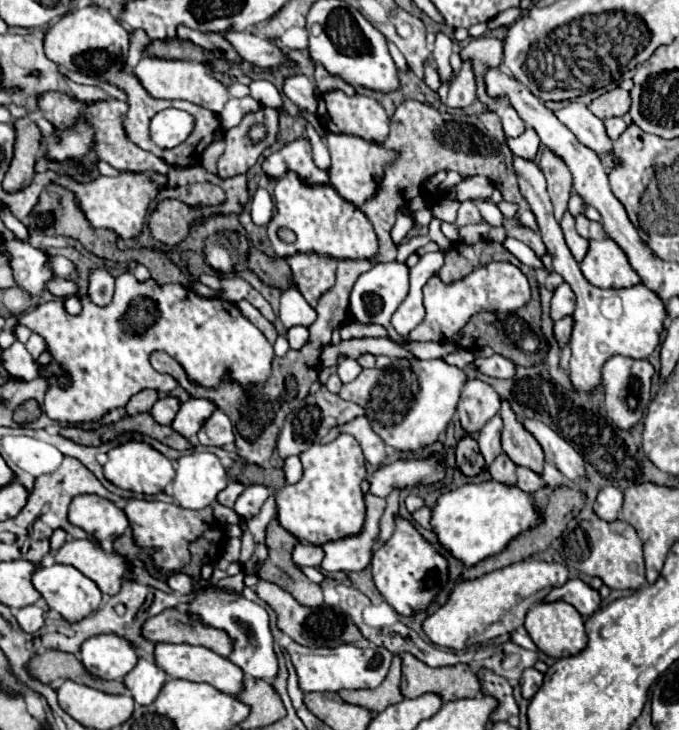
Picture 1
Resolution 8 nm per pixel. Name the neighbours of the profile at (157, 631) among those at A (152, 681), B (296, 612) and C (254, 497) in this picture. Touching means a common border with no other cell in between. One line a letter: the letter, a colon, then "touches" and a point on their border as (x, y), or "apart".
A: apart
B: apart
C: apart

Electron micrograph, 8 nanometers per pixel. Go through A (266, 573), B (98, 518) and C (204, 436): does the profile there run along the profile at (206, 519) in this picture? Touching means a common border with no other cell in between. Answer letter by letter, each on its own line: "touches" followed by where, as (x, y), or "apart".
A: apart
B: touches (125, 515)
C: apart

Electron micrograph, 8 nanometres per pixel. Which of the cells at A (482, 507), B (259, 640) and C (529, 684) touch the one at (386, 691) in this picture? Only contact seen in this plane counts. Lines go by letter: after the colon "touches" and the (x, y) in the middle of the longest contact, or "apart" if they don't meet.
A: apart
B: apart
C: apart

